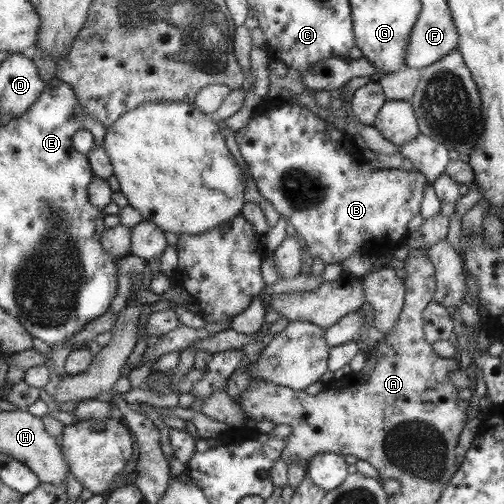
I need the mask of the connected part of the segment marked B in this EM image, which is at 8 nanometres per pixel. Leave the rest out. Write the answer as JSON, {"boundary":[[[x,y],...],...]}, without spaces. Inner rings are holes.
{"boundary":[[[285,104],[285,106],[279,106],[279,108],[275,108],[275,110],[269,108],[269,112],[263,112],[263,114],[259,114],[259,116],[252,114],[252,117],[243,128],[231,135],[231,142],[237,149],[237,155],[241,158],[241,161],[245,162],[245,168],[248,168],[258,193],[271,203],[271,206],[277,210],[280,216],[284,216],[287,219],[287,222],[296,230],[298,238],[303,240],[308,254],[312,258],[319,256],[324,266],[335,263],[341,264],[353,250],[359,250],[359,248],[363,248],[363,246],[379,246],[379,244],[385,246],[385,244],[389,244],[389,242],[399,242],[399,240],[405,236],[405,224],[407,224],[413,216],[419,214],[419,202],[421,202],[423,190],[425,190],[425,186],[427,186],[427,179],[424,177],[424,174],[421,174],[419,171],[406,171],[402,168],[384,170],[374,168],[367,163],[364,157],[361,155],[357,156],[357,152],[355,152],[355,148],[353,148],[353,144],[351,144],[352,140],[343,140],[343,132],[335,130],[333,124],[327,124],[327,122],[319,120],[313,112],[309,112],[309,109],[301,104],[292,104],[291,106]]]}

